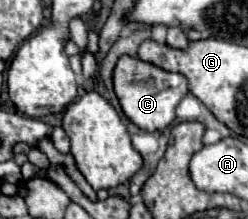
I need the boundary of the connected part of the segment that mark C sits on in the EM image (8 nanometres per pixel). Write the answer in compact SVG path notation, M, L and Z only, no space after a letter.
M121 56L113 68L113 88L123 108L123 114L141 130L157 132L165 130L175 120L175 108L179 100L189 92L189 82L183 74L165 72L137 56Z

